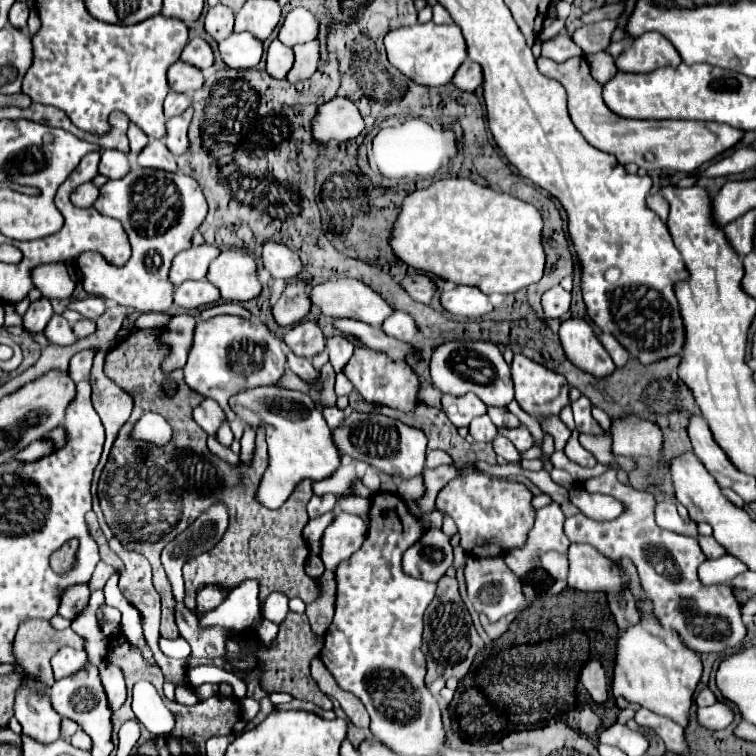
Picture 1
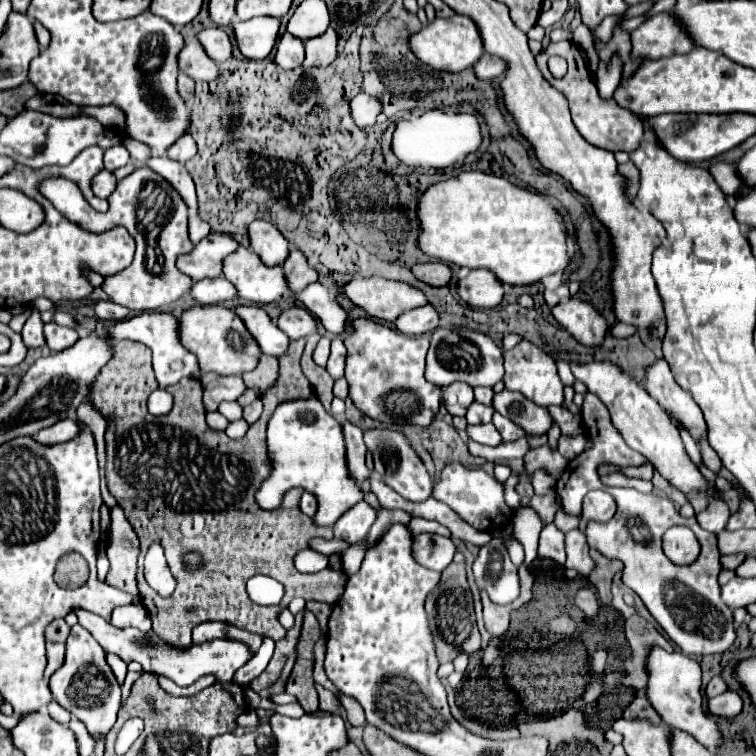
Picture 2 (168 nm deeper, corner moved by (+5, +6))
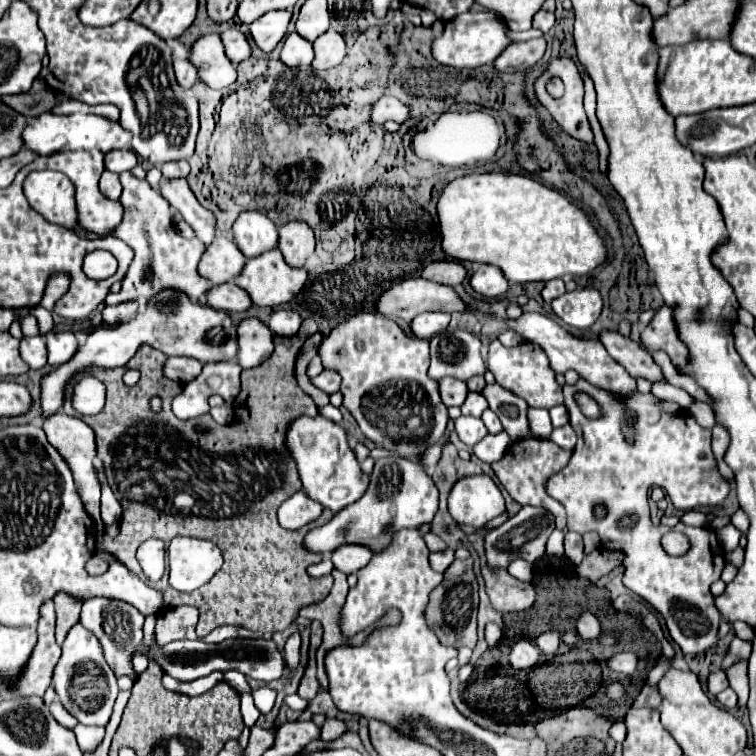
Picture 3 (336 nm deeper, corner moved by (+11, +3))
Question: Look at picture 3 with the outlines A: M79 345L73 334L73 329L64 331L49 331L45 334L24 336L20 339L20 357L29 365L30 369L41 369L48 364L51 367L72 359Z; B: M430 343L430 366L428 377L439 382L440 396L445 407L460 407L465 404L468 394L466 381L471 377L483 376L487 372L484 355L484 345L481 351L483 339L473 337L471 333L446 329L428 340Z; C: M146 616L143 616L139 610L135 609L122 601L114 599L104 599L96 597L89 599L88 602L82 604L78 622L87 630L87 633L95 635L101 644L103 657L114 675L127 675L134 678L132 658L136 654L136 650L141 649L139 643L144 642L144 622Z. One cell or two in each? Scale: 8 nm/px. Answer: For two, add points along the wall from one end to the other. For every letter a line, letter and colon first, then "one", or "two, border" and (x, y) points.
A: two, border (44, 334), (43, 338), (48, 363)
B: two, border (438, 381), (444, 376), (453, 376), (465, 382)
C: one

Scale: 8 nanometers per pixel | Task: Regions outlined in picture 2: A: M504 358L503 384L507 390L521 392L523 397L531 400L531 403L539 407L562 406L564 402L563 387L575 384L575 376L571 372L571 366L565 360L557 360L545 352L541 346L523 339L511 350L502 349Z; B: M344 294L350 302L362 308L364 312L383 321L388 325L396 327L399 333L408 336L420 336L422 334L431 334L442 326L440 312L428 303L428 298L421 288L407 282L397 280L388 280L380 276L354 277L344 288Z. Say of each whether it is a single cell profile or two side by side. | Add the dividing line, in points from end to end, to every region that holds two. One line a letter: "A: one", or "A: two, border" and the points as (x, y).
A: two, border (556, 359), (554, 363), (558, 378), (564, 385)
B: two, border (427, 303), (404, 311), (393, 322), (393, 325)

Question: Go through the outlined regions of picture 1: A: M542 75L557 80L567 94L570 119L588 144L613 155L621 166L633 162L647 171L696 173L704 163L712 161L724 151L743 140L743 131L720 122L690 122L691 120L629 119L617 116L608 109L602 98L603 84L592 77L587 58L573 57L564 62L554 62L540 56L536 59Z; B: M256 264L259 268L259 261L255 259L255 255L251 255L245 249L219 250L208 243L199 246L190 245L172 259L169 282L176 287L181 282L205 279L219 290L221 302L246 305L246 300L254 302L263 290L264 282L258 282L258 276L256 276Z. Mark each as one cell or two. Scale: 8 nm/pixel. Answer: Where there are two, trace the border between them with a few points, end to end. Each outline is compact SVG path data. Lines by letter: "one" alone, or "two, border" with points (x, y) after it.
A: one
B: two, border (220, 250), (208, 265), (205, 278)

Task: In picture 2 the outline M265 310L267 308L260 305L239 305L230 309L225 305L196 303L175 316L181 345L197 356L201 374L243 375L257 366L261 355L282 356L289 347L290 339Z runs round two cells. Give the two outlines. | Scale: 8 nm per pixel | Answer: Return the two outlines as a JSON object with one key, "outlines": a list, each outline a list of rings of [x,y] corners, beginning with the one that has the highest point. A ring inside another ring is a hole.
{"outlines":[[[[196,303],[175,317],[181,345],[197,356],[201,374],[214,372],[222,376],[243,375],[257,366],[258,358],[262,355],[259,345],[234,309],[225,305]]],[[[239,305],[234,308],[236,314],[243,320],[248,332],[259,345],[262,355],[282,356],[289,347],[290,339],[277,326],[275,318],[269,318],[267,308],[260,305]]]]}

